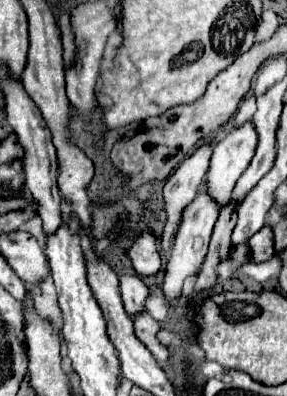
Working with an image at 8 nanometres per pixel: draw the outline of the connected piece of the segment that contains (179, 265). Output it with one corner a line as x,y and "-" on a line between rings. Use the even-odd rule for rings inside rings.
205,185
203,189
197,193
197,197
183,209
181,213
181,223
177,227
177,233
173,237
173,245
171,245
171,255
169,255
169,263
167,263
167,271
165,271
165,283
163,283
163,291
167,295
167,299
179,297
181,289
183,289
183,281
185,277
189,277
191,273
199,271
199,265
203,263
203,257
207,255
207,245
209,245
209,237
213,231
213,225
219,217
219,203
207,193

